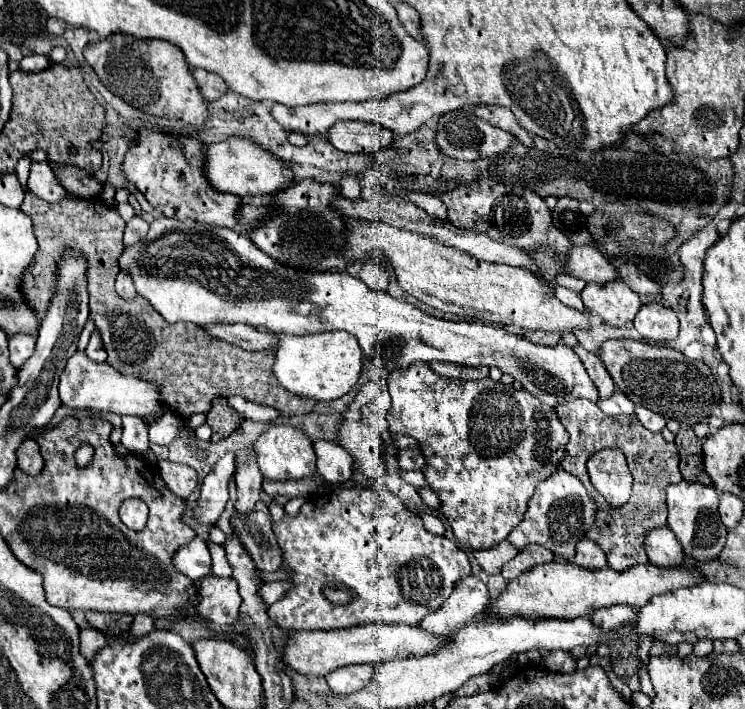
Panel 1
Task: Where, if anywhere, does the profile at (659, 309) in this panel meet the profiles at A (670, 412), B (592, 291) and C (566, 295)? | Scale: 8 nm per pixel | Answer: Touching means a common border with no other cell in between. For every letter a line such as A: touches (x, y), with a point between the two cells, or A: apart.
A: touches (653, 342)
B: touches (637, 312)
C: apart

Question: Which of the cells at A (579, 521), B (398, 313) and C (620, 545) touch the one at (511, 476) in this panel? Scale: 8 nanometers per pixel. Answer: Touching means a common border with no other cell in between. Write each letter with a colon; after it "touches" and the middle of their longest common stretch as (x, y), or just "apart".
A: touches (529, 500)
B: touches (538, 399)
C: touches (567, 433)

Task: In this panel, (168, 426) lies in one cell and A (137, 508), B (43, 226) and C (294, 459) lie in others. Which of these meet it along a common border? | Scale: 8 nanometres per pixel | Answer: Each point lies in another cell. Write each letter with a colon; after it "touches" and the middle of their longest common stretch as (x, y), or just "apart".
A: apart
B: touches (176, 414)
C: apart

